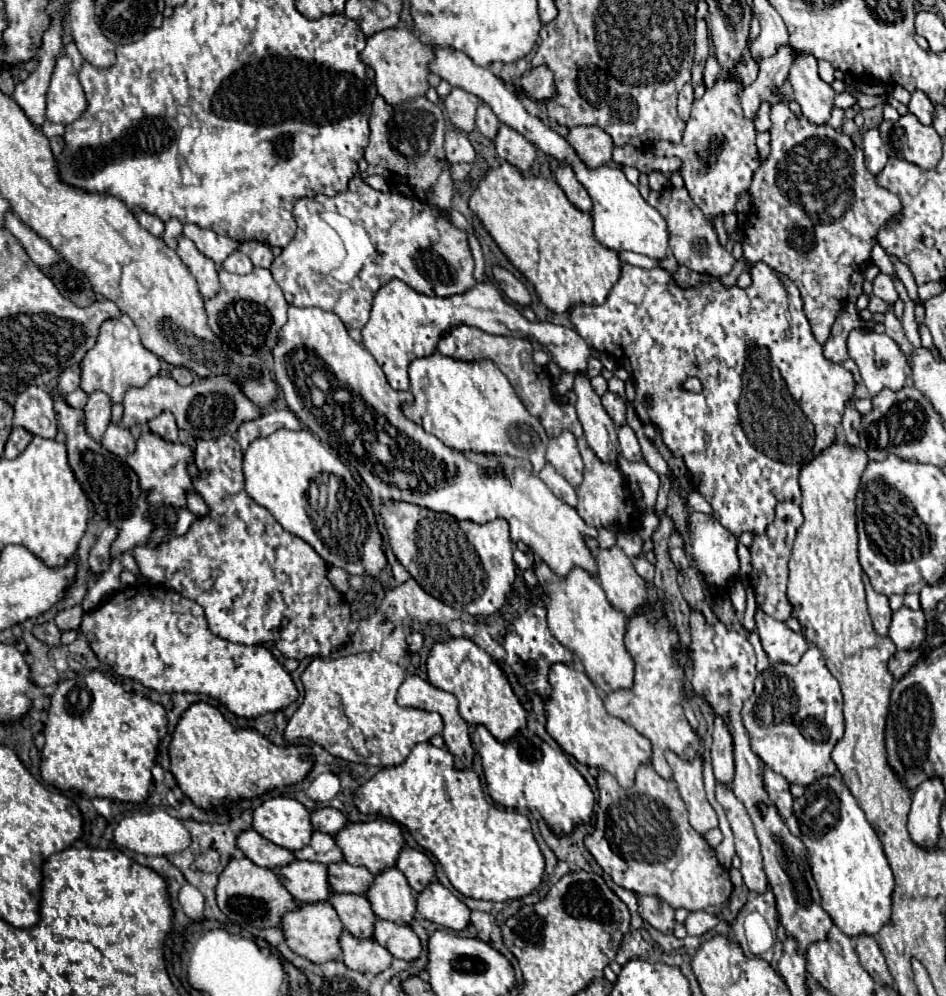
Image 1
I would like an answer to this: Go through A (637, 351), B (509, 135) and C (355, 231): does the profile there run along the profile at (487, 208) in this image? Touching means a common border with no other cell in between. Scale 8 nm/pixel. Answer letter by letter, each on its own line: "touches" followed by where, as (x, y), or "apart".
A: touches (605, 299)
B: touches (512, 164)
C: apart

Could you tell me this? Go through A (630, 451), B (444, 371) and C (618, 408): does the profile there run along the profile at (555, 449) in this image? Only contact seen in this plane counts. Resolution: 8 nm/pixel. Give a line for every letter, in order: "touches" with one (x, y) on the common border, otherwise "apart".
A: apart
B: touches (546, 450)
C: apart

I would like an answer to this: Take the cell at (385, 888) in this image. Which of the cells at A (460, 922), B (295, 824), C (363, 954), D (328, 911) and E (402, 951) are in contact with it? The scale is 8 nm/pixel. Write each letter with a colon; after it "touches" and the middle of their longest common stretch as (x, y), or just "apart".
A: touches (415, 905)
B: apart
C: apart
D: apart
E: touches (391, 921)

